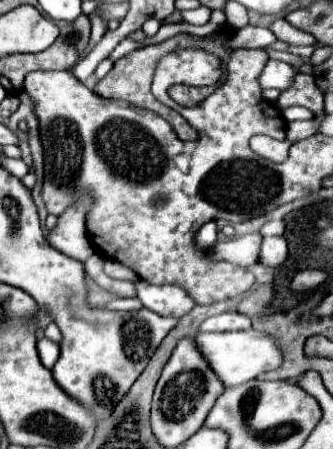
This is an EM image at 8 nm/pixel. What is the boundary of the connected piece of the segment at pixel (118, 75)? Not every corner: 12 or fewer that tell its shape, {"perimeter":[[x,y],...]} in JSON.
{"perimeter":[[190,33],[118,59],[96,91],[160,113],[182,141],[196,131],[150,93],[154,67],[176,47],[200,47],[226,63],[232,33]]}

